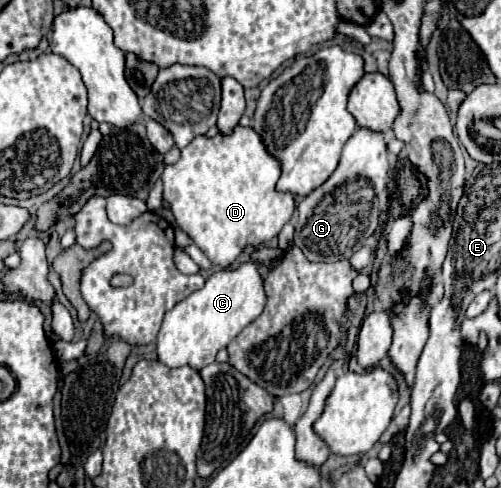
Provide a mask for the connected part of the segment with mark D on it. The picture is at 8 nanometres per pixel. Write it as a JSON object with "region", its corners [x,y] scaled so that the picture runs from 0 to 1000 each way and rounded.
{"region":[[[473,258],[453,283],[441,275],[429,283],[385,283],[381,295],[361,307],[361,324],[349,336],[329,340],[321,365],[329,381],[325,402],[333,414],[341,414],[349,463],[365,471],[385,492],[385,500],[393,500],[405,520],[441,549],[457,549],[489,504],[513,508],[549,488],[589,430],[585,398],[561,398],[549,389],[549,373],[557,369],[557,332],[533,316],[509,266],[485,258]]]}

